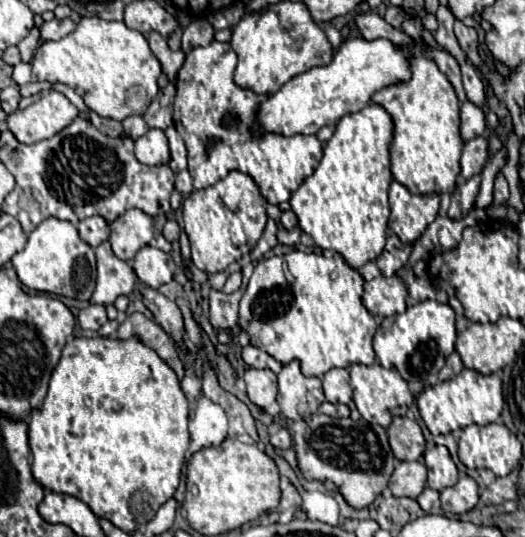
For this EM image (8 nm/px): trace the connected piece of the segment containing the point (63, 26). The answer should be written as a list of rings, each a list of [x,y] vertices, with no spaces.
[[[53,18],[51,22],[45,22],[41,26],[41,40],[59,40],[73,30],[75,30],[75,20],[73,18],[65,18],[65,20]]]

